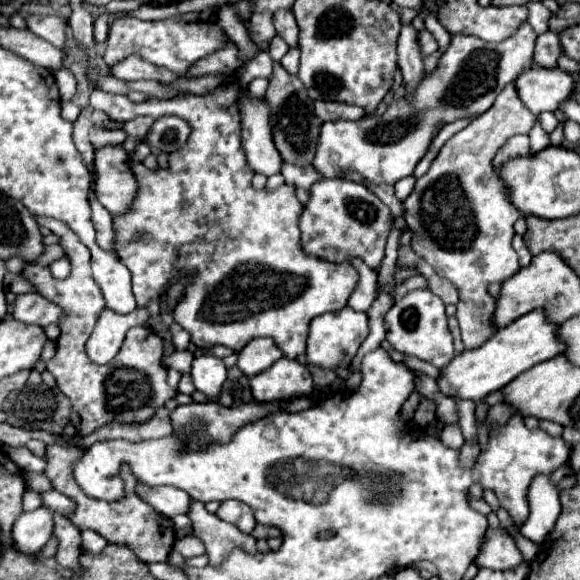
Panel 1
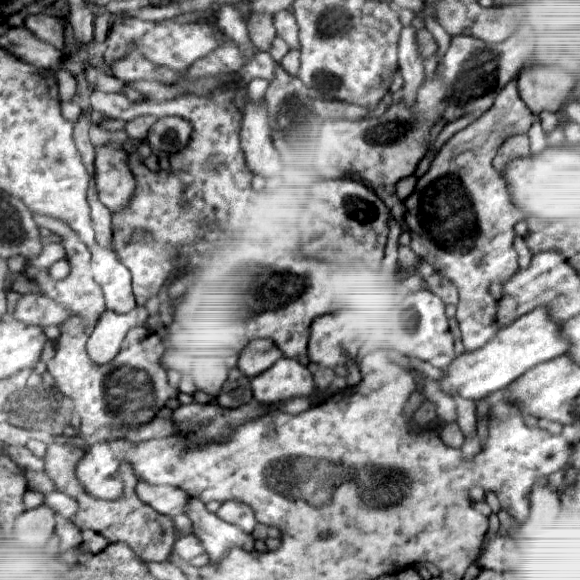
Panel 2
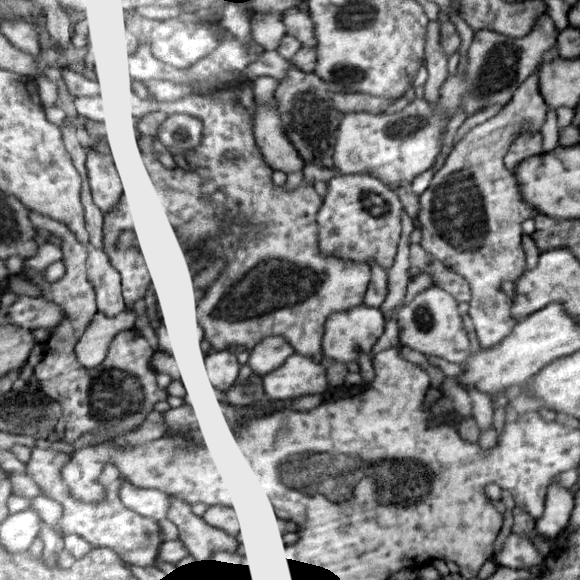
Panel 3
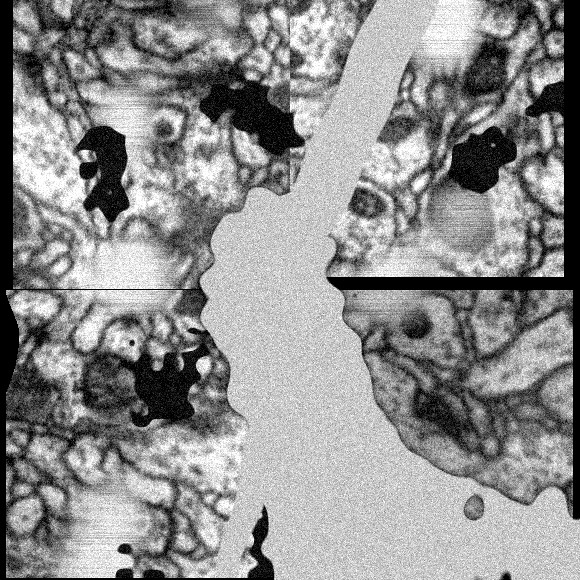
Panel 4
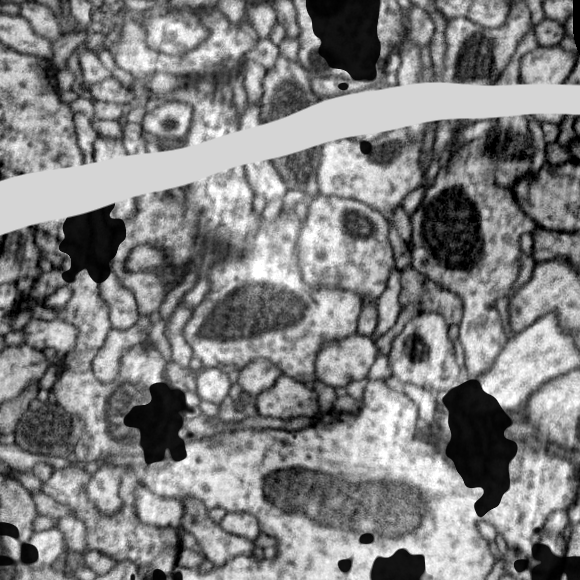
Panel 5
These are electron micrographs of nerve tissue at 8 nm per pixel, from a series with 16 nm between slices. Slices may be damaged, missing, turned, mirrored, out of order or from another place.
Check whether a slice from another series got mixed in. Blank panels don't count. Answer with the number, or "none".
none

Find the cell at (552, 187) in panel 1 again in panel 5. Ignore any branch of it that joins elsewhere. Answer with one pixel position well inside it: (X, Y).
(568, 197)

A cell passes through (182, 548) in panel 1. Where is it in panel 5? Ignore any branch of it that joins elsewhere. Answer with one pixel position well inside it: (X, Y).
(189, 559)

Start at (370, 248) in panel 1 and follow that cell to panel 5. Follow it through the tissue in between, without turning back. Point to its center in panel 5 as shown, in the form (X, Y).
(344, 243)

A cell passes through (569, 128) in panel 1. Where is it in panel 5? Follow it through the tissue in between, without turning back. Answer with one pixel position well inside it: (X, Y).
(579, 151)

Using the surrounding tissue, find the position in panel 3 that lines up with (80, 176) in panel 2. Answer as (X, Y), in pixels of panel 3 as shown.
(73, 178)

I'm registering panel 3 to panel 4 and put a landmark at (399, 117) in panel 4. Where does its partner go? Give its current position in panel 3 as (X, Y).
(411, 115)

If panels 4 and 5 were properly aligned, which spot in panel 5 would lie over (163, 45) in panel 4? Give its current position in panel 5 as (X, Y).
(170, 44)

